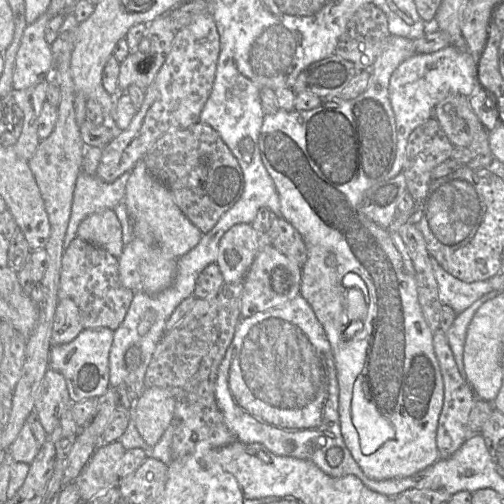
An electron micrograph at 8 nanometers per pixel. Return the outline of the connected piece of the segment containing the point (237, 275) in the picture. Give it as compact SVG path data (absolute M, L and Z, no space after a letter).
M240 223L227 230L219 241L215 262L224 282L242 281L258 250L258 235L251 224Z

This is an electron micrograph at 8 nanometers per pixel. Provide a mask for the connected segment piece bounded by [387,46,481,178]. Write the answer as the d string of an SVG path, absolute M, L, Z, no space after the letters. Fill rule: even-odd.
M448 46L432 53L416 53L402 62L389 82L389 99L395 115L397 152L387 178L404 172L406 147L410 134L433 117L436 105L449 94L470 97L481 86L477 77L477 59L467 49Z

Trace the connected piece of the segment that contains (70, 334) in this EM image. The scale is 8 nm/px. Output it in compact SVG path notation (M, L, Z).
M59 298L52 327L52 346L71 342L83 329L76 304L69 298Z

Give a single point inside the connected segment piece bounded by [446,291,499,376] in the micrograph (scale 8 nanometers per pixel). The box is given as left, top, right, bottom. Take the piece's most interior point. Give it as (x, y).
(456, 335)

